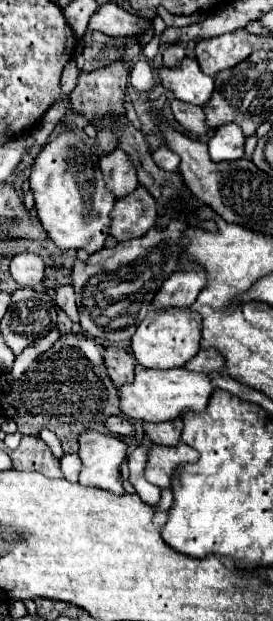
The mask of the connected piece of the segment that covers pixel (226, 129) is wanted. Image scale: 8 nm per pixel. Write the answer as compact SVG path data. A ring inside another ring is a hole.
M221 125L215 135L209 139L209 157L213 163L221 161L235 161L243 157L243 143L245 137L237 125Z

